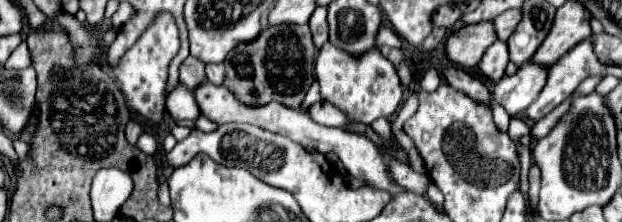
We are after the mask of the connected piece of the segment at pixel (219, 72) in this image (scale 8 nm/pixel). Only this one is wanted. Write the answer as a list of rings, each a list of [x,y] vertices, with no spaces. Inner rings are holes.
[[[218,63],[218,65],[206,65],[206,79],[220,85],[222,79],[224,79],[224,65],[222,63]]]

